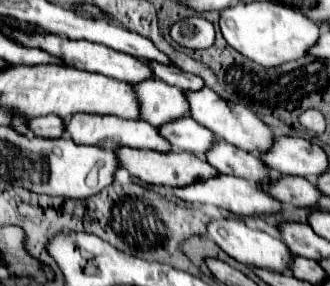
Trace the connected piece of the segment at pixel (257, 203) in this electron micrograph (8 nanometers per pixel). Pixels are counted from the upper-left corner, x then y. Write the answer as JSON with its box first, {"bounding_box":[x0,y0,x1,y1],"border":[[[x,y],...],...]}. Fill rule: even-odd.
{"bounding_box":[174,173,280,217],"border":[[[218,173],[218,175],[214,175],[206,181],[196,181],[196,183],[184,185],[184,187],[176,187],[174,195],[182,201],[188,201],[188,203],[216,205],[216,207],[228,209],[234,215],[242,215],[242,217],[244,215],[254,215],[254,213],[260,215],[260,213],[278,213],[280,211],[280,201],[272,199],[270,195],[266,195],[262,189],[248,183],[246,179],[240,179],[240,177],[234,177],[234,175],[224,175],[224,173]]]}

